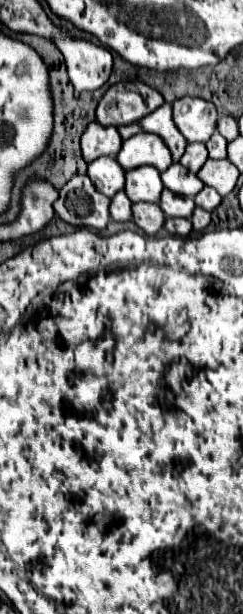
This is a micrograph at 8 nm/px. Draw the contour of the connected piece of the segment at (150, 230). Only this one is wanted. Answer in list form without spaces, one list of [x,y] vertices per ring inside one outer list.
[[[134,203],[134,223],[148,235],[154,235],[160,227],[164,227],[164,211],[156,203]]]

